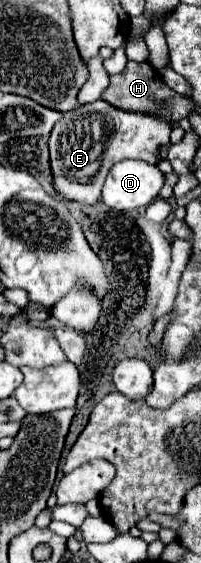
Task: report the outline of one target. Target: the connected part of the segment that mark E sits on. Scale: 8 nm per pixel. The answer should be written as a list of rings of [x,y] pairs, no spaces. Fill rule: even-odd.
[[[95,100],[81,104],[53,126],[49,136],[53,188],[65,200],[77,200],[83,204],[95,204],[101,198],[103,182],[113,164],[133,158],[147,164],[159,162],[161,146],[169,144],[171,124],[157,116],[123,112],[107,104],[105,100]]]

